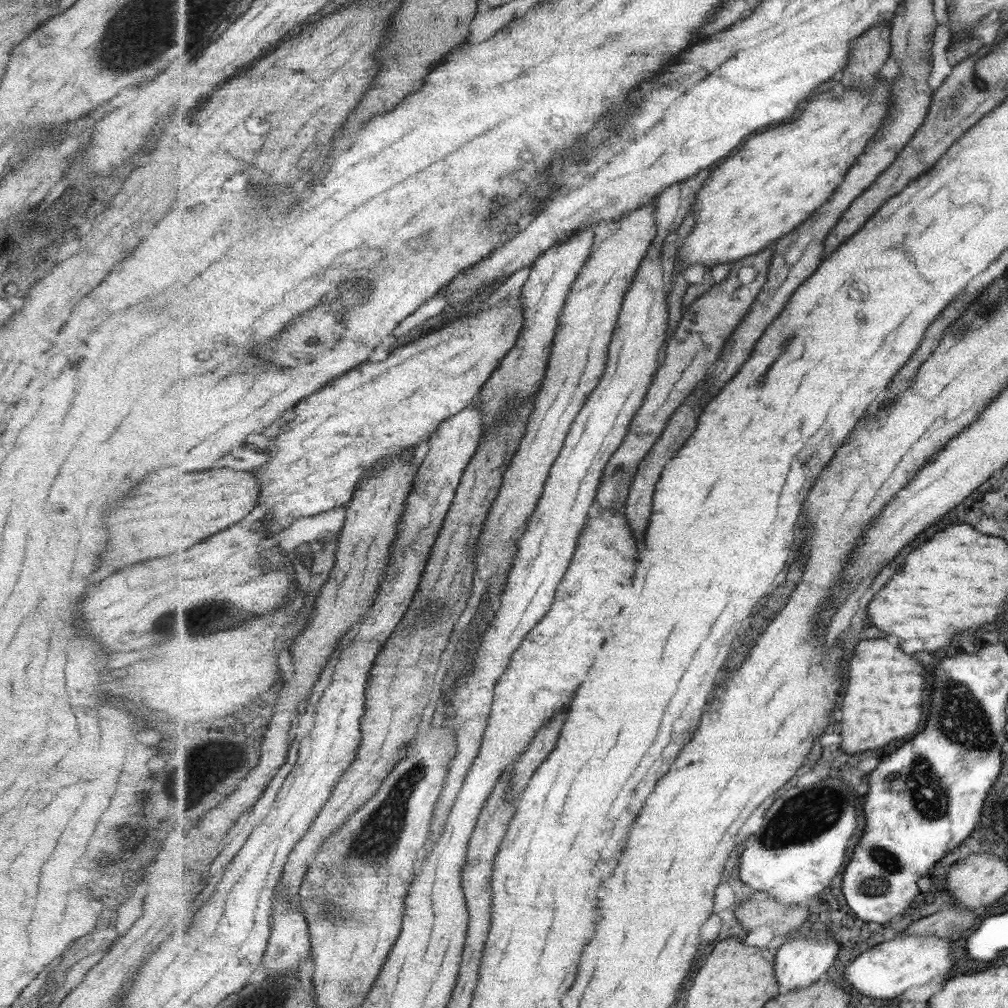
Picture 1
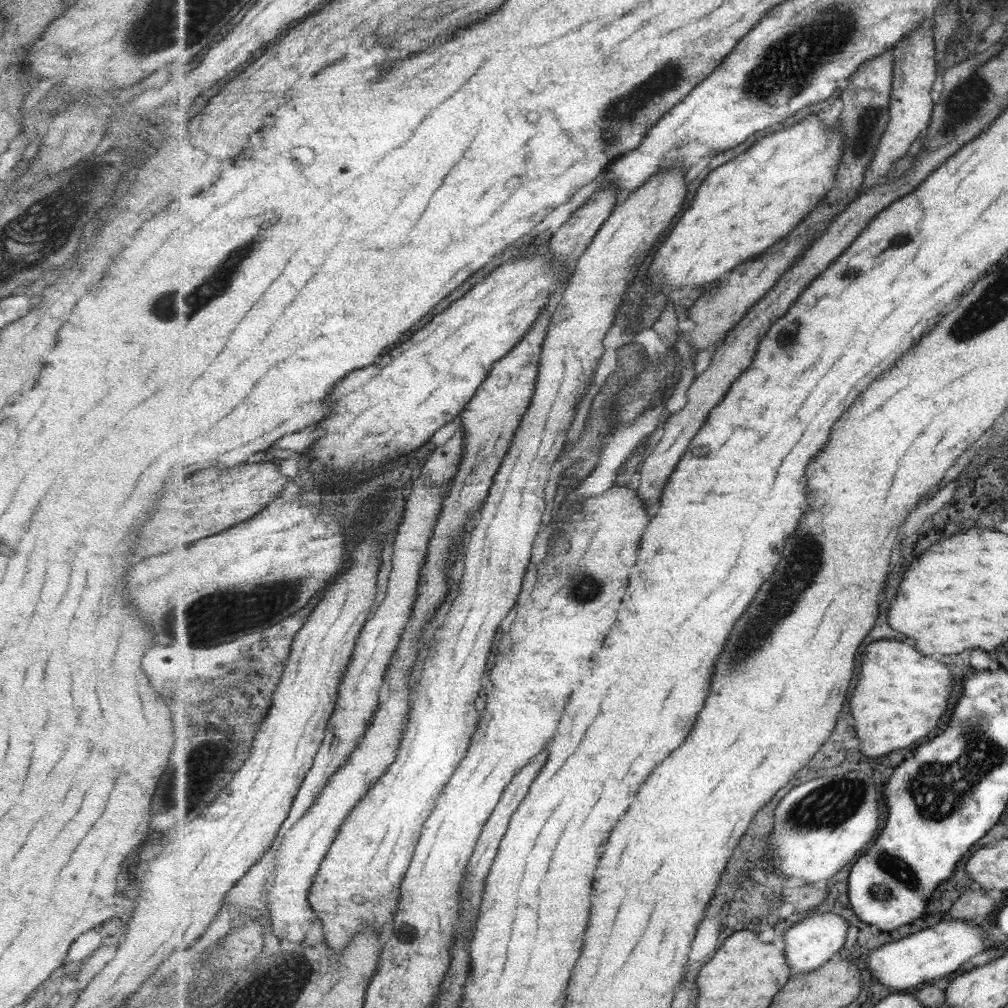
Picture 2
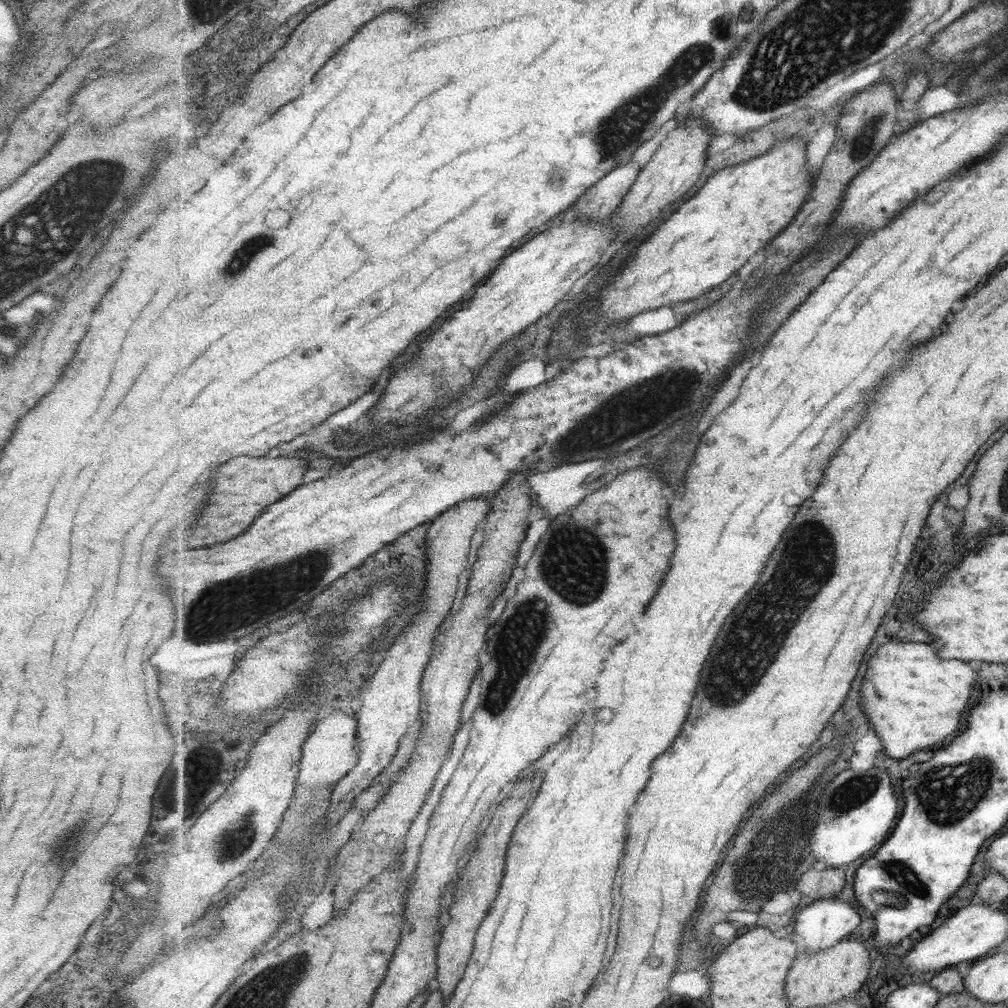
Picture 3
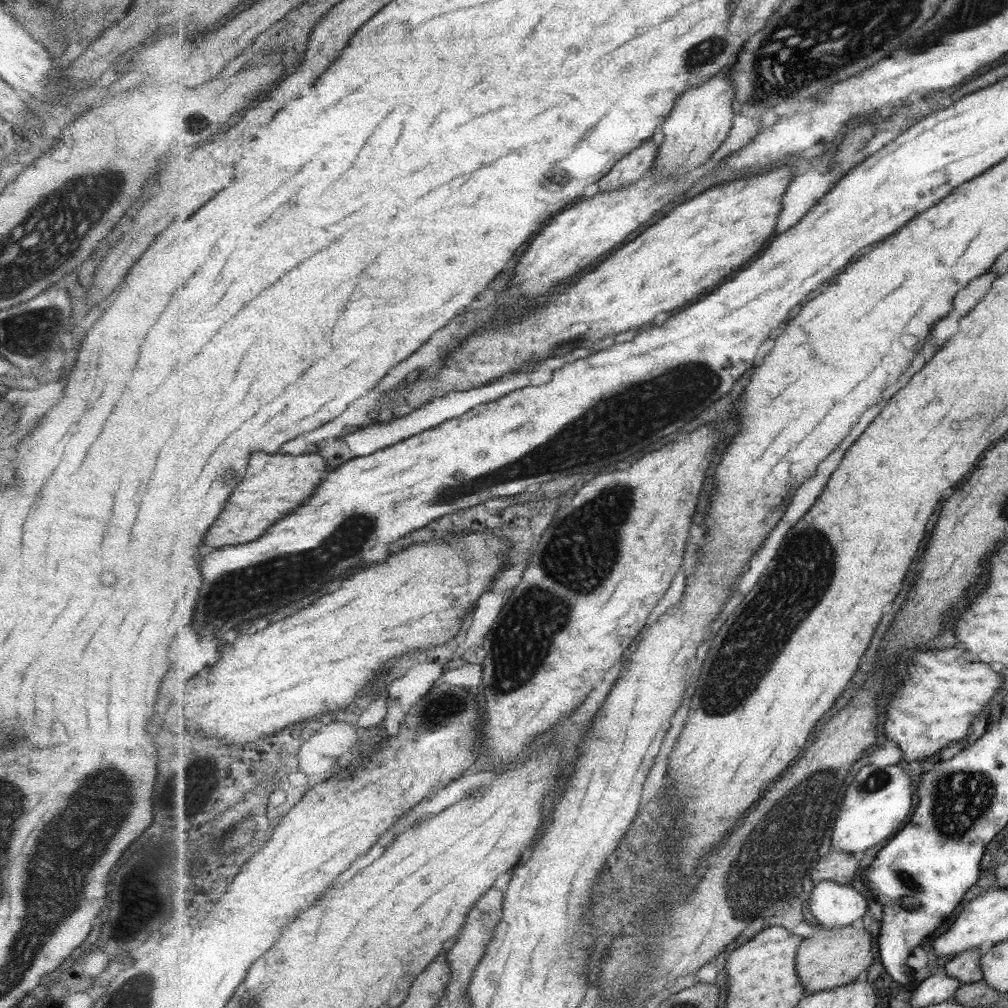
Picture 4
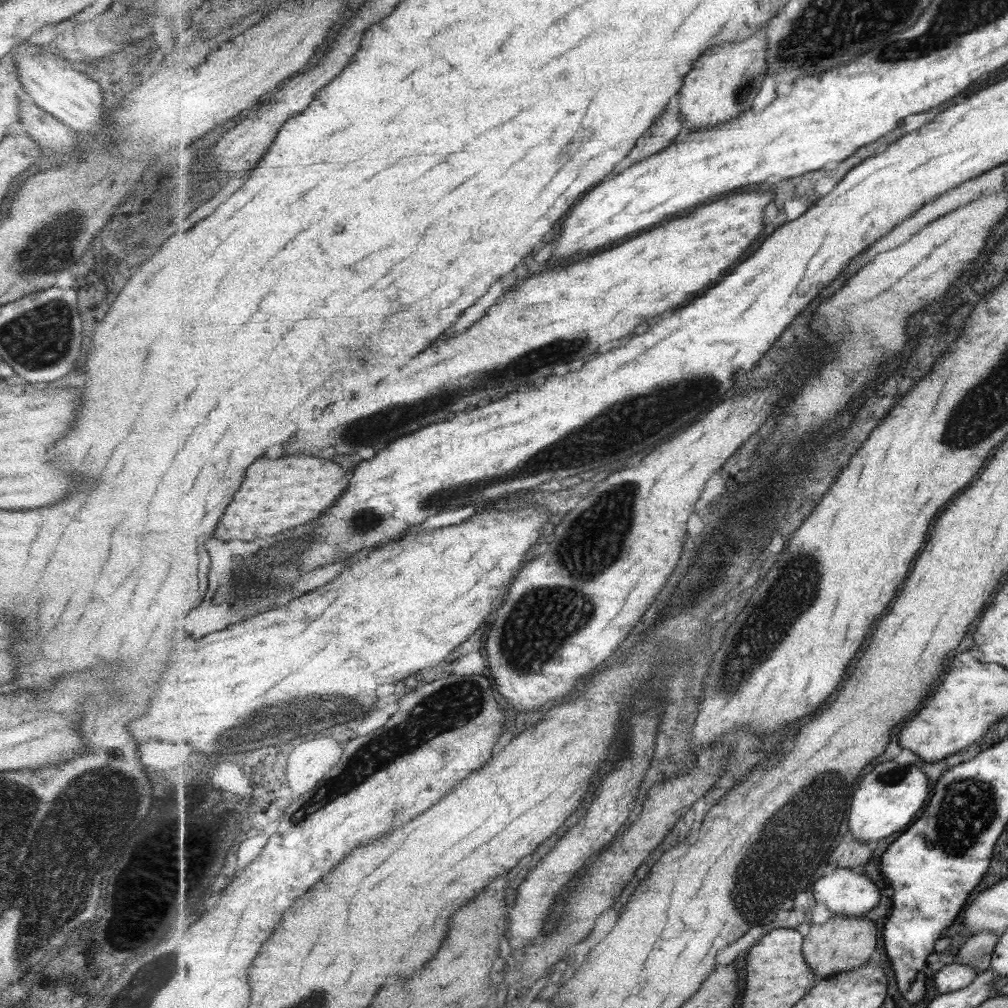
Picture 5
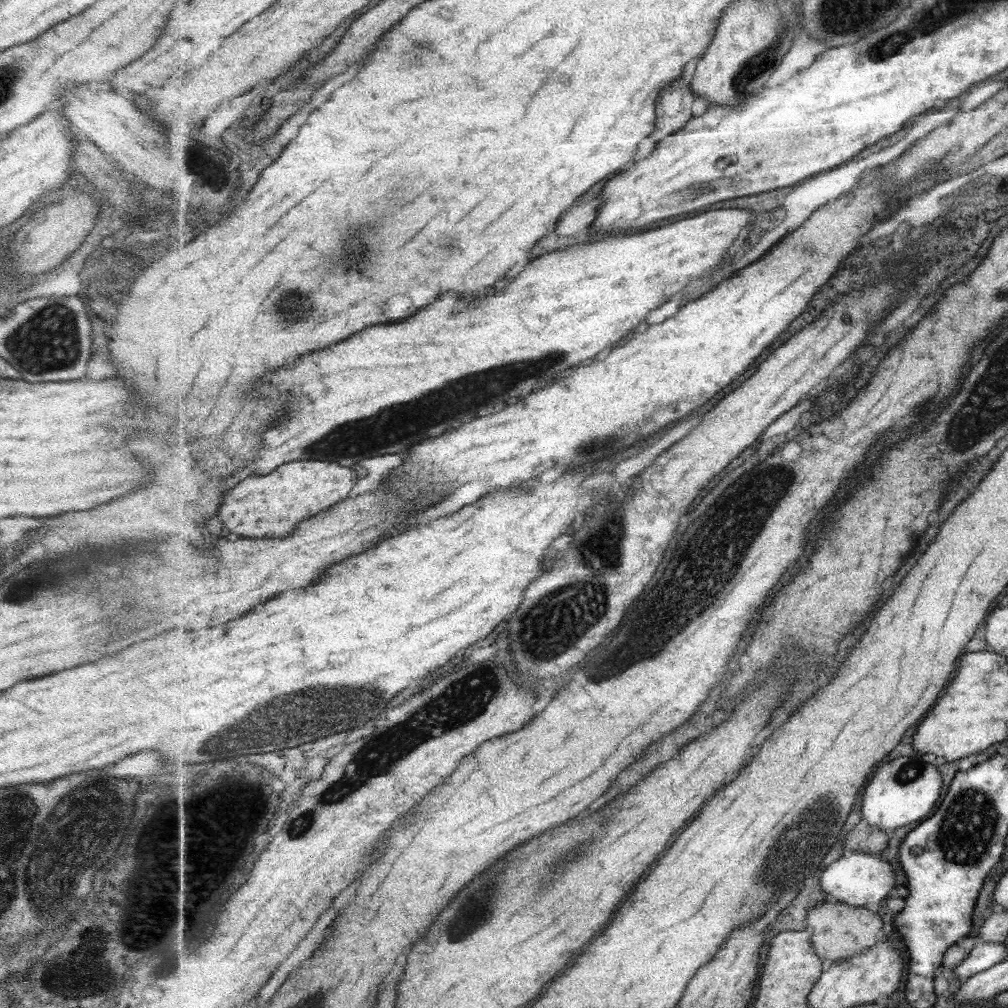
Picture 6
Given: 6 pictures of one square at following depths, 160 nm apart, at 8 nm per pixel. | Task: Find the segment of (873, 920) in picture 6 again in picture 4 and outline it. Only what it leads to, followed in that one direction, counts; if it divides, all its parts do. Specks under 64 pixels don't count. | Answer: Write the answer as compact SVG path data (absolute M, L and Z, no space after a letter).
M860 924L843 928L822 928L804 939L798 950L797 971L805 985L805 995L815 994L822 990L833 990L857 981L865 970L871 968L875 960L873 936Z

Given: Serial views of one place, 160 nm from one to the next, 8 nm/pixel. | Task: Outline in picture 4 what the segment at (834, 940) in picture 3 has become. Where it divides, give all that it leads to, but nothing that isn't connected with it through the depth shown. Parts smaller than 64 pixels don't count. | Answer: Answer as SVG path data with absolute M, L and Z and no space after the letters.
M833 881L814 886L807 902L818 926L829 930L860 924L869 910L863 894L859 894L853 886Z

